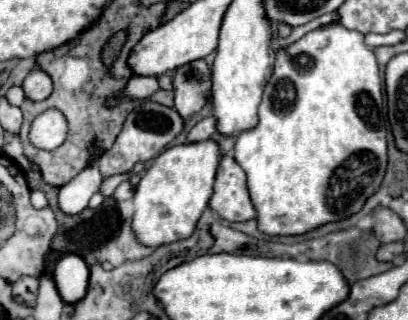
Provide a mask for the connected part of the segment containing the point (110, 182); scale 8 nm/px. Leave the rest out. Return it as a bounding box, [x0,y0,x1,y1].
[102,174,132,196]

